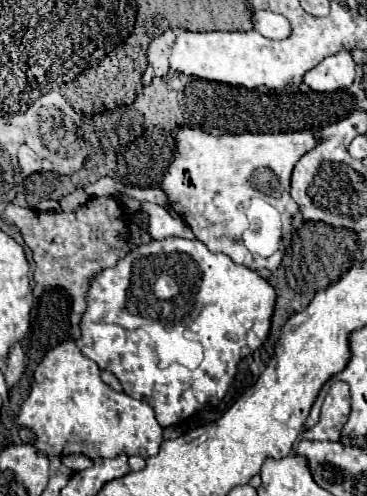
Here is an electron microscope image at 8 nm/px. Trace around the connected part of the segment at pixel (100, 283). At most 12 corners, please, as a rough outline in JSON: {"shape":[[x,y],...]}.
{"shape":[[197,239],[103,269],[83,325],[183,325],[195,371],[123,391],[179,425],[263,345],[275,289]]}

